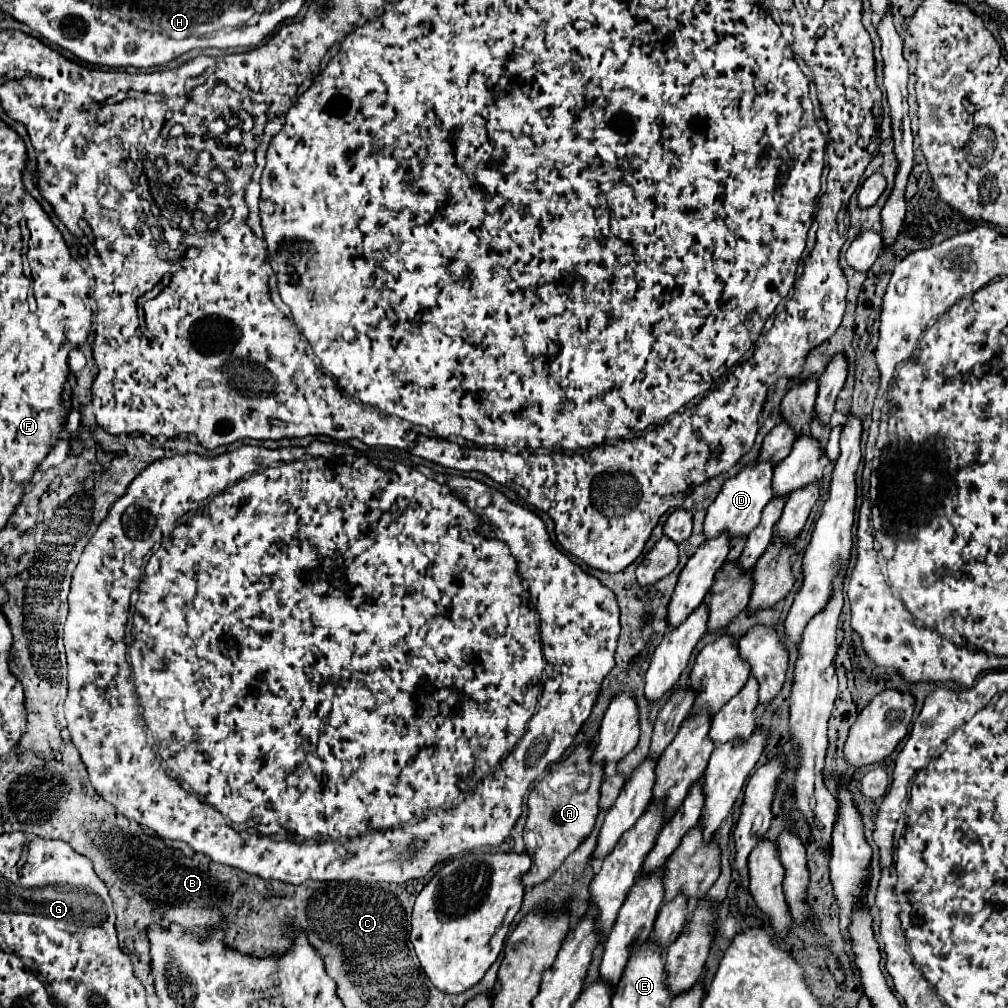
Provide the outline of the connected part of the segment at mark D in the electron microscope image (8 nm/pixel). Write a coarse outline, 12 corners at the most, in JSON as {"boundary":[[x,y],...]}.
{"boundary":[[750,462],[710,504],[704,536],[746,536],[772,492],[772,462]]}

